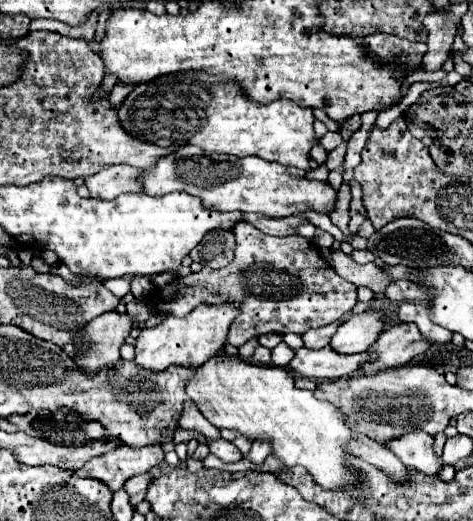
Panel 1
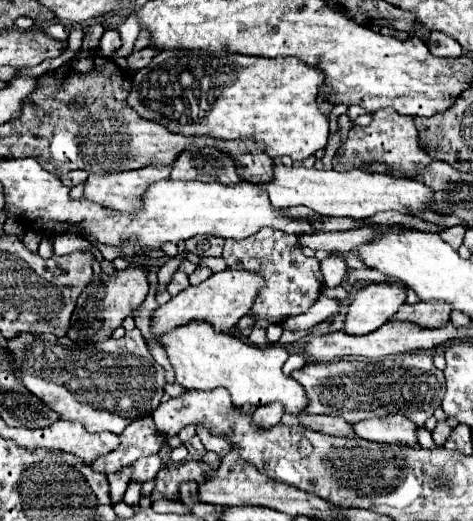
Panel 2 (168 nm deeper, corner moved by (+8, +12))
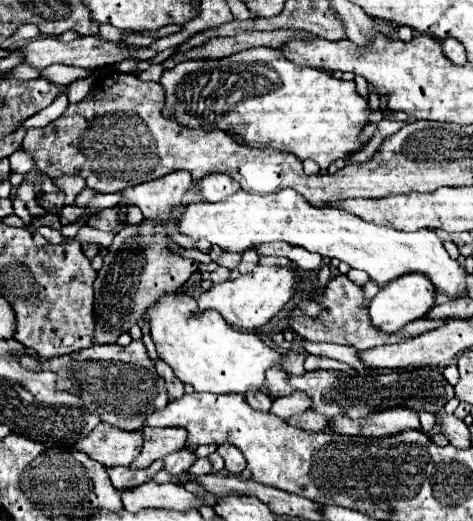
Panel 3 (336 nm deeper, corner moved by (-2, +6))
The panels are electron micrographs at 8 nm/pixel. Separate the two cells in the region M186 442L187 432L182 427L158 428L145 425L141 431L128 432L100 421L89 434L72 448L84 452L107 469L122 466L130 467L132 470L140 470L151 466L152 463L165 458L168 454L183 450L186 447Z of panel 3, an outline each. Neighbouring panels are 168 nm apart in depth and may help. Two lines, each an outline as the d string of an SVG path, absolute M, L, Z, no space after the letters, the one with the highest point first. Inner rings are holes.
M100 421L73 449L84 452L105 468L130 467L143 445L141 431L119 430Z
M145 425L141 432L143 435L142 450L130 464L132 470L151 466L152 463L165 458L168 454L186 447L187 432L182 427L158 428Z

